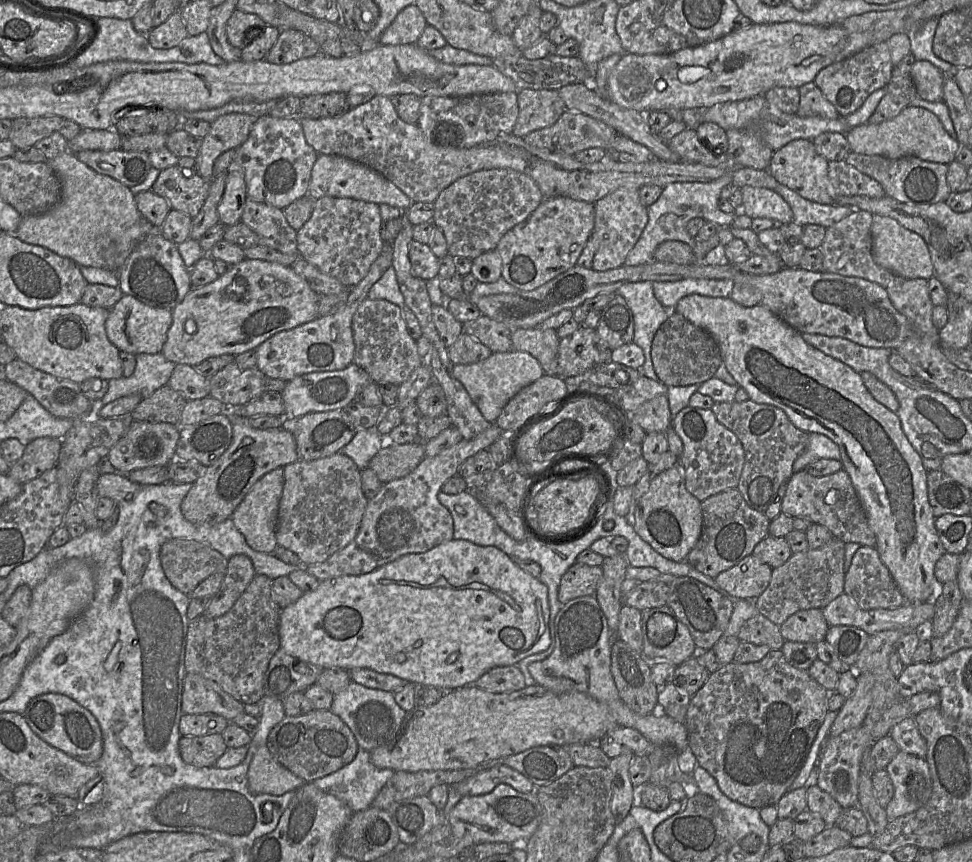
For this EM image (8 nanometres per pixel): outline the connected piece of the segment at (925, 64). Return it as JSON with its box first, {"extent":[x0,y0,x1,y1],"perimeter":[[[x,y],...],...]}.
{"extent":[910,61,946,102],"perimeter":[[[915,61],[910,76],[918,96],[930,102],[943,101],[946,74],[929,61]]]}

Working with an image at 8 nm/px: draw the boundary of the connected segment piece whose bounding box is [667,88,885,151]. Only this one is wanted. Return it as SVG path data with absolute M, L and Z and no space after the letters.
M885 88L871 93L865 102L853 113L846 117L827 119L819 116L801 117L795 114L784 113L771 105L763 95L725 103L715 104L707 108L683 109L679 111L667 111L673 119L683 120L687 128L695 128L698 123L714 122L725 131L730 129L754 129L761 140L773 151L777 151L789 142L797 139L812 140L825 132L837 132L846 134L851 128L866 124L873 115L875 109L885 95Z

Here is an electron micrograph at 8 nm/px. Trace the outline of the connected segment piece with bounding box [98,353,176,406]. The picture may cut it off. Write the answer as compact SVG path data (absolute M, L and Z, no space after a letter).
M140 353L136 356L136 366L133 374L130 377L121 377L108 381L108 390L100 400L100 405L106 405L119 398L129 395L139 395L142 398L149 397L157 389L168 385L171 374L176 363L168 361L161 353L145 354Z

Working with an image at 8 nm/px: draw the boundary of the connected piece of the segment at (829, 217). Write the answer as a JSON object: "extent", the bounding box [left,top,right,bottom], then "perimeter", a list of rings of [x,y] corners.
{"extent":[774,185,861,229],"perimeter":[[[777,185],[774,189],[789,204],[793,212],[793,222],[798,225],[815,224],[826,229],[853,211],[861,210],[849,206],[827,205],[807,200],[783,185]]]}

